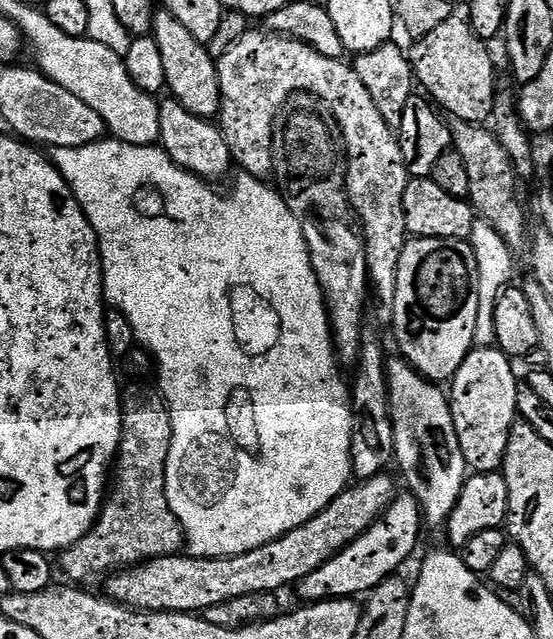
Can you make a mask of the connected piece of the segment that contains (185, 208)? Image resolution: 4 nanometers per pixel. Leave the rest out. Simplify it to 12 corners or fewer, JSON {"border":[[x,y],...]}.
{"border":[[160,146],[52,148],[149,352],[188,554],[354,478],[299,221]]}

